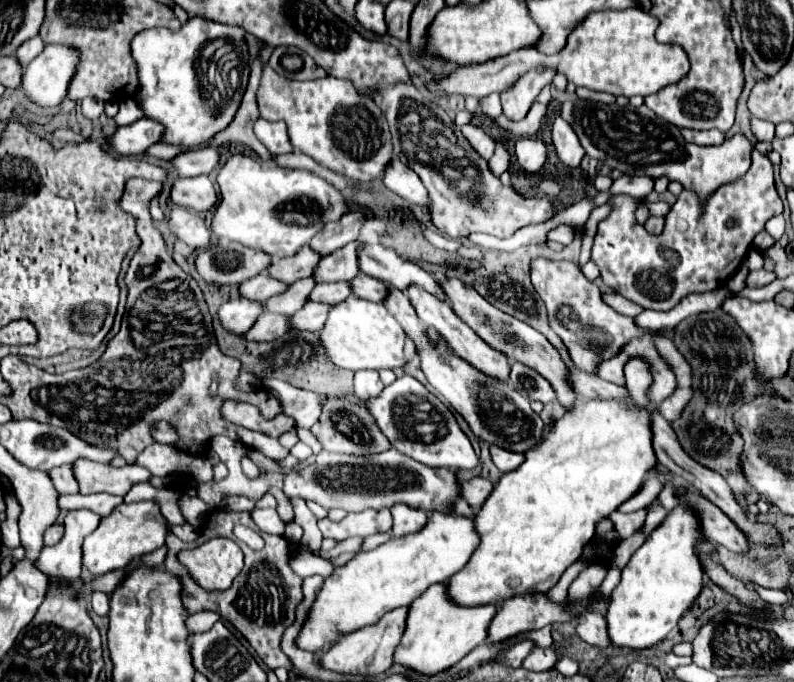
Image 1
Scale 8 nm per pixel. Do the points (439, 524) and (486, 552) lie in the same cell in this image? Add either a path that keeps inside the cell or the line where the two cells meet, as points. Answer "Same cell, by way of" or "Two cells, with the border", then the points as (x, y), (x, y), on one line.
Two cells, with the border (447, 582), (467, 564), (473, 551), (479, 544), (478, 535), (474, 532), (473, 517)

